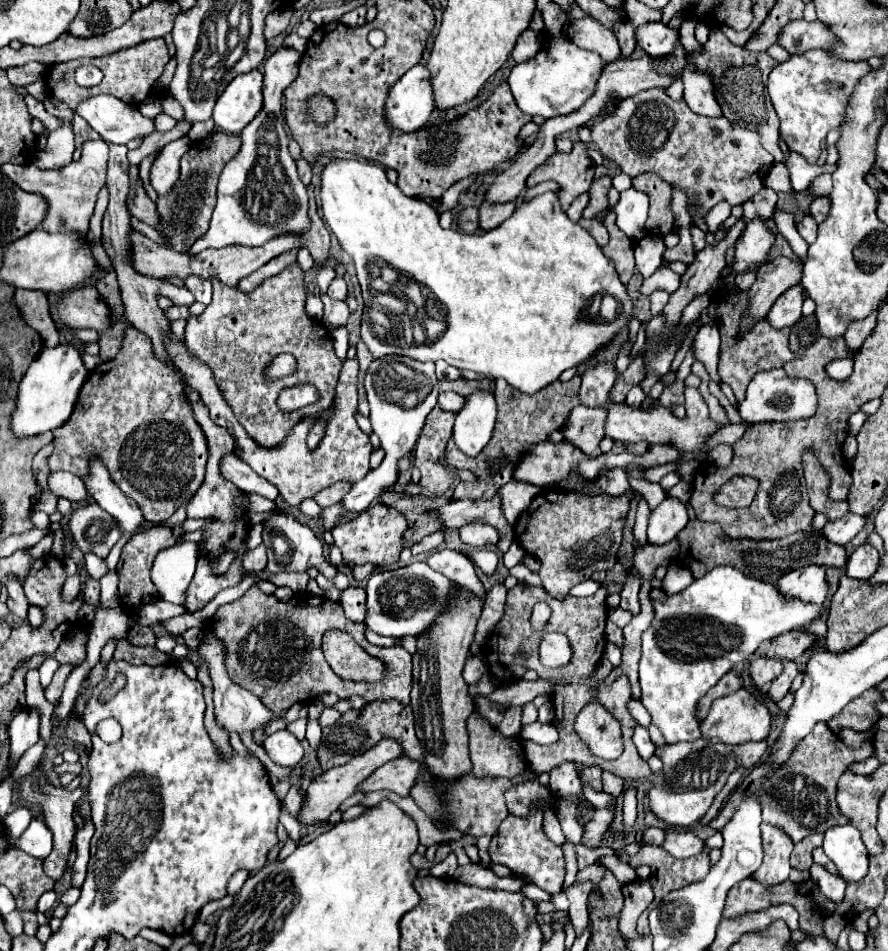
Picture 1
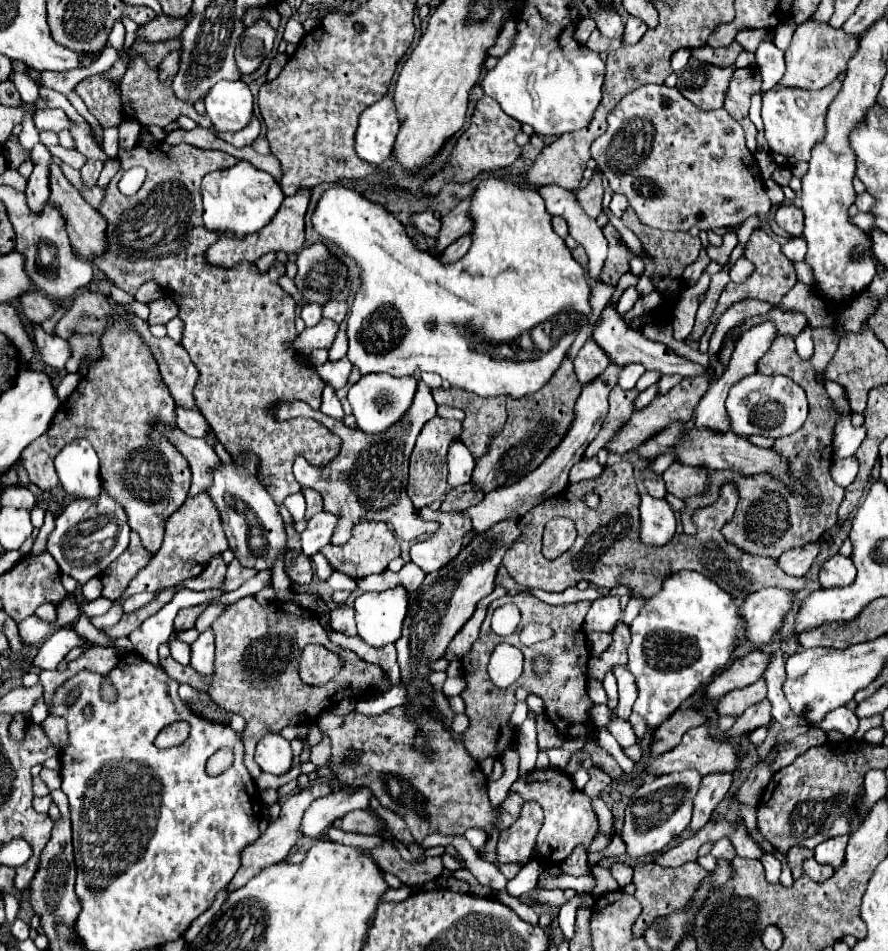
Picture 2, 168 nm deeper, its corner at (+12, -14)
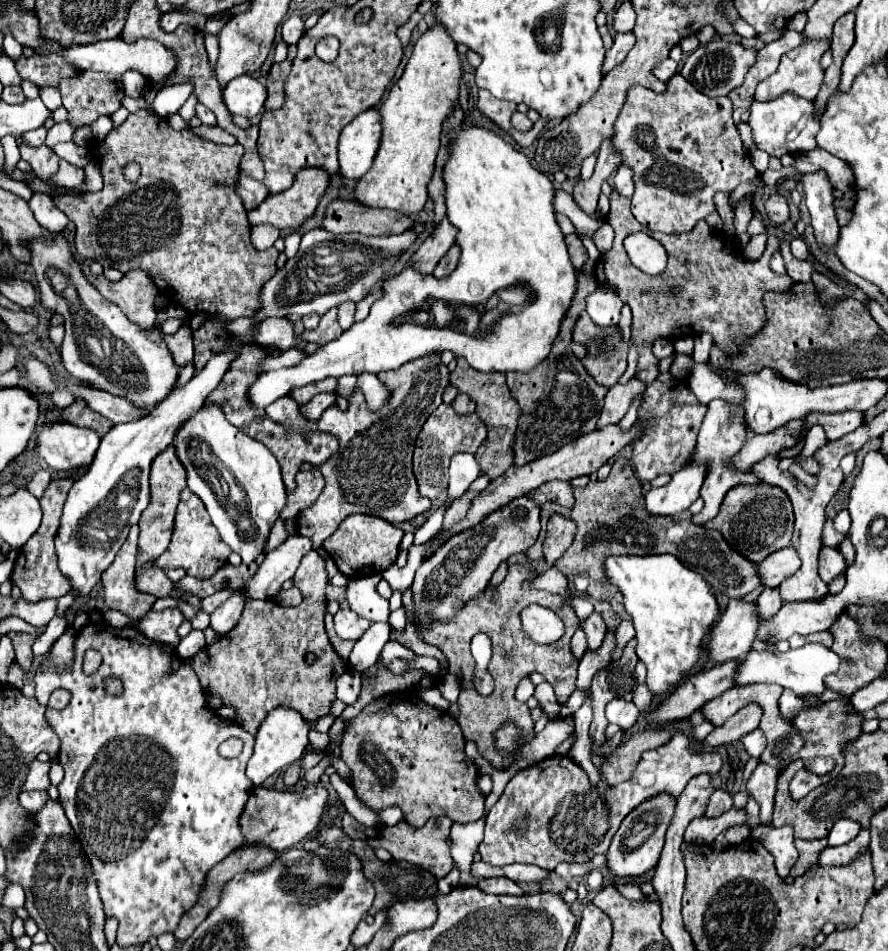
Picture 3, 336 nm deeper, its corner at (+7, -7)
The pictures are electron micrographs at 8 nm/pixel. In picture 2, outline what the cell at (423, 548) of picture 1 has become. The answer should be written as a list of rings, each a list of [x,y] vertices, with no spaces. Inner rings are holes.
[[[366,520],[366,522],[354,524],[352,536],[346,544],[342,544],[342,546],[328,544],[320,552],[326,556],[326,560],[330,562],[330,566],[336,572],[342,572],[350,578],[364,578],[364,576],[370,576],[370,574],[384,572],[386,566],[390,564],[390,560],[400,556],[400,544],[384,522],[368,522]]]

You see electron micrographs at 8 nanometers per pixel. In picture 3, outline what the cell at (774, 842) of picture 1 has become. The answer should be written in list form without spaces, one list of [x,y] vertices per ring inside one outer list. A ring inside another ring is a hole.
[[[759,763],[759,767],[751,773],[749,781],[745,783],[745,791],[749,793],[749,799],[753,799],[759,805],[759,819],[763,825],[771,825],[771,811],[773,811],[773,795],[775,795],[777,777],[779,777],[779,769]]]

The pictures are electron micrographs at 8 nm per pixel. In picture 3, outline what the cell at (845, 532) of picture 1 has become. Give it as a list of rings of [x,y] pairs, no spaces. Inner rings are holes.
[[[785,547],[759,563],[759,575],[763,579],[763,585],[779,587],[781,581],[797,573],[799,567],[801,567],[801,557],[797,555],[797,551],[793,551],[793,547]]]

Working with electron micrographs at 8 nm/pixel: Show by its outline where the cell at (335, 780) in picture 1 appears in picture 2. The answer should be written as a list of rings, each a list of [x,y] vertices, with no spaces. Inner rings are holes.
[[[320,782],[320,784],[314,784],[312,788],[304,788],[302,792],[298,792],[298,794],[294,794],[294,796],[288,796],[286,800],[282,800],[282,802],[280,802],[282,808],[280,808],[278,818],[274,818],[274,820],[268,824],[266,832],[260,834],[260,838],[258,838],[256,842],[252,842],[250,846],[246,846],[246,848],[240,852],[240,868],[238,868],[236,876],[232,878],[232,882],[228,884],[226,890],[228,890],[228,892],[234,892],[234,890],[238,890],[240,886],[244,886],[244,884],[248,882],[248,878],[252,878],[252,874],[254,874],[256,870],[260,870],[260,868],[264,868],[264,866],[270,866],[270,864],[276,864],[276,862],[284,862],[286,856],[288,856],[288,852],[292,850],[292,846],[300,840],[298,826],[300,826],[300,818],[302,818],[304,810],[310,806],[312,800],[316,800],[316,796],[320,798],[322,794],[328,794],[328,792],[332,792],[330,784],[328,784],[328,782]]]

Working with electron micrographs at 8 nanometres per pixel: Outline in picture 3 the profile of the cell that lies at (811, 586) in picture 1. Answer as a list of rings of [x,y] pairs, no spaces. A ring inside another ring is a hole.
[[[729,599],[725,615],[721,615],[709,633],[707,649],[711,651],[711,661],[723,663],[745,657],[757,639],[759,623],[757,601]]]

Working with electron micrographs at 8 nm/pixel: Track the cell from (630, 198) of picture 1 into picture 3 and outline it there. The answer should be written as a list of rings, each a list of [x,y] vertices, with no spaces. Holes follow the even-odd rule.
[[[619,167],[613,179],[615,191],[623,197],[631,197],[633,195],[633,179],[631,179],[631,169],[629,167]]]

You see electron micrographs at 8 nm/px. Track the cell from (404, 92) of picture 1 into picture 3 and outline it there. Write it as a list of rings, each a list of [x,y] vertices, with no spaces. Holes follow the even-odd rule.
[[[377,107],[363,111],[353,119],[339,137],[339,165],[347,179],[365,175],[381,145],[381,113]]]

